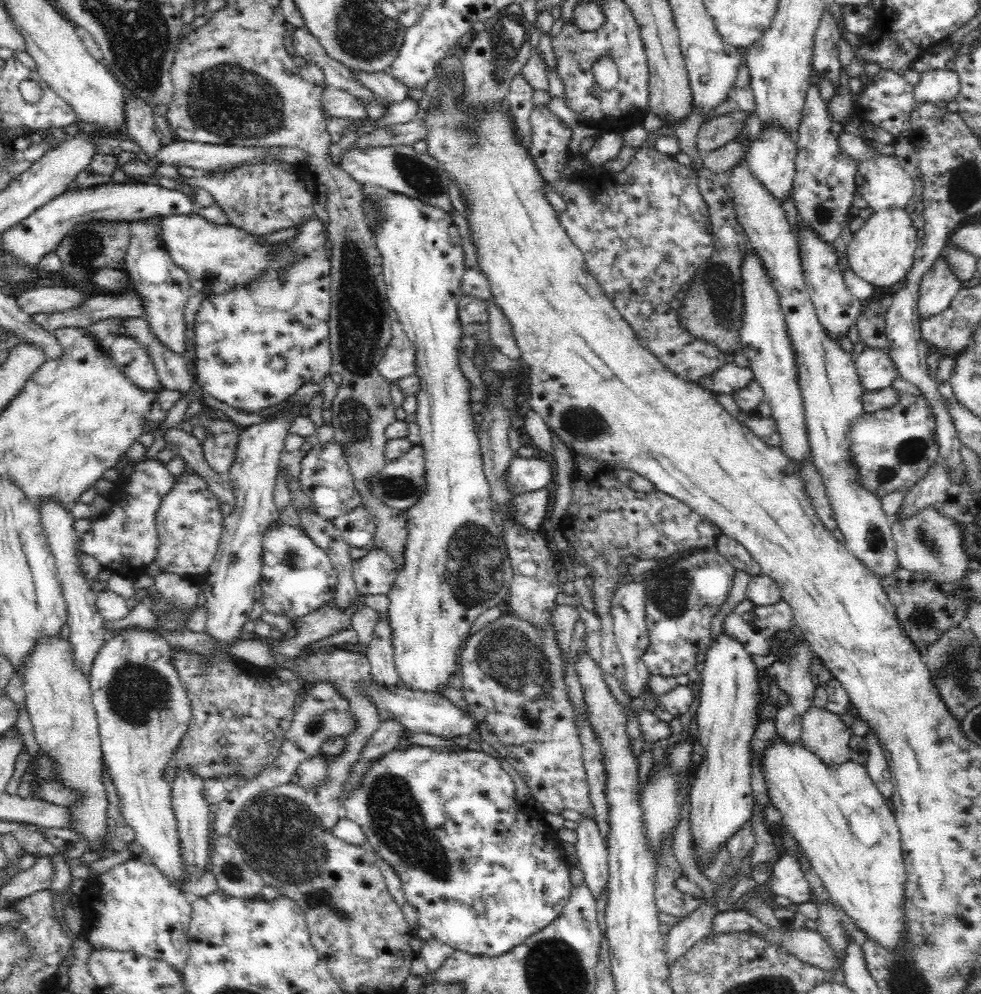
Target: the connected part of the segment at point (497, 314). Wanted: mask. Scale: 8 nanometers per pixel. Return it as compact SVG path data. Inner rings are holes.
M489 299L487 301L487 311L492 346L504 357L520 360L522 355L520 355L520 350L514 339L513 330L500 306L493 299Z

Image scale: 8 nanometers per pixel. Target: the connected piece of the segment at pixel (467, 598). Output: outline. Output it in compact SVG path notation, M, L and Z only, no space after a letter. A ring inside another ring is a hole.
M362 185L363 196L368 195L372 197L372 201L378 201L382 203L382 213L384 213L384 220L376 226L376 232L374 232L374 238L378 250L381 254L383 262L383 279L387 286L387 297L389 305L394 308L397 312L397 318L404 329L406 337L410 340L410 343L414 346L416 351L416 372L414 375L418 377L420 384L420 392L416 392L416 399L418 399L418 406L416 406L416 424L420 429L420 442L421 447L426 456L426 477L425 489L423 495L409 508L406 510L407 523L406 523L406 542L405 549L403 552L403 563L398 569L397 575L395 576L394 582L387 592L388 598L390 598L390 606L387 612L388 623L391 628L391 637L393 642L393 657L396 661L395 667L400 680L404 682L406 688L412 690L428 691L432 693L438 693L443 695L442 691L446 688L446 682L450 676L456 674L458 670L458 656L464 640L468 637L468 631L472 622L478 618L484 611L505 605L505 602L509 596L509 588L513 576L512 565L507 553L505 542L501 530L496 520L495 510L496 507L492 506L490 485L486 481L486 476L483 472L483 456L480 452L480 441L477 435L477 427L472 419L471 412L471 384L466 379L466 376L460 369L461 365L458 361L458 352L460 343L463 338L463 330L461 328L460 319L458 319L458 304L462 294L462 276L467 267L464 265L464 251L462 249L462 238L458 233L456 224L452 220L452 215L449 212L443 211L442 208L434 207L434 205L426 204L418 199L410 198L408 195L403 195L390 190L386 190L381 186L374 185Z

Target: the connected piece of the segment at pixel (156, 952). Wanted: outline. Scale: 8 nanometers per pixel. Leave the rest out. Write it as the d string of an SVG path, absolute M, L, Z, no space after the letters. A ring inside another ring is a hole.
M133 856L99 876L95 884L87 882L78 900L77 905L85 912L83 938L92 951L132 951L168 962L177 972L183 972L189 958L191 904L186 895L172 886L153 864Z

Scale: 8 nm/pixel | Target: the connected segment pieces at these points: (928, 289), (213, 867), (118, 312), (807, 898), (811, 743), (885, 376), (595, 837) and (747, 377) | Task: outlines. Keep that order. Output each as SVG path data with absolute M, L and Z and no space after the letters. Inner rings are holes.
M941 255L920 280L917 311L921 320L946 310L960 289L960 280L950 270L945 256Z
M212 836L208 870L218 881L219 891L241 899L261 896L263 879L241 856L233 841L226 836Z
M129 289L122 294L97 295L87 298L78 308L53 313L31 315L34 323L46 333L55 335L58 328L87 328L106 318L142 318L145 316L142 299Z
M782 856L770 865L770 870L769 886L775 896L785 896L792 905L813 901L812 890L796 858Z
M814 705L802 715L799 742L826 766L850 761L849 742L853 732L842 723L840 715Z
M864 347L864 350L854 357L853 362L861 386L869 392L891 387L894 378L899 375L889 354L879 348Z
M583 815L581 822L573 827L578 836L575 847L579 868L584 873L586 887L590 889L593 898L598 900L608 883L607 842L601 836L595 819Z
M726 364L714 375L705 377L700 386L708 390L714 396L736 394L744 386L754 380L749 368L739 368L736 364Z

